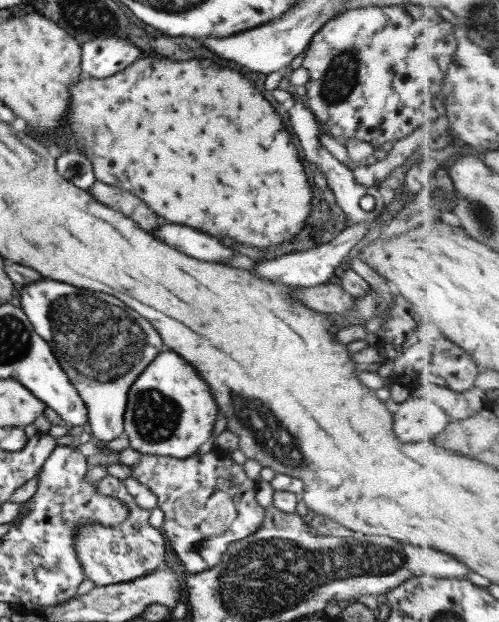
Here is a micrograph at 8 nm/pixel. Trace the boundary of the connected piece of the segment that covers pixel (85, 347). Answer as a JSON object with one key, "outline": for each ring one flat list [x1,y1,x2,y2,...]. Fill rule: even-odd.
{"outline":[[41,277,20,290,20,310,46,341,87,410,85,429,99,441,118,438,129,386,162,350,154,328,114,296]]}

